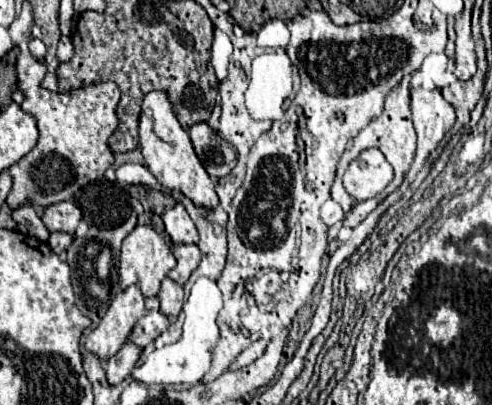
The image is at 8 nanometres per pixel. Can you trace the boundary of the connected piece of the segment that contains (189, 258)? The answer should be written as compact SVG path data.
M179 243L173 247L173 255L177 259L177 265L169 271L169 279L177 281L179 285L183 285L189 275L193 273L193 269L199 265L201 261L201 251L197 245L185 245L185 243Z

